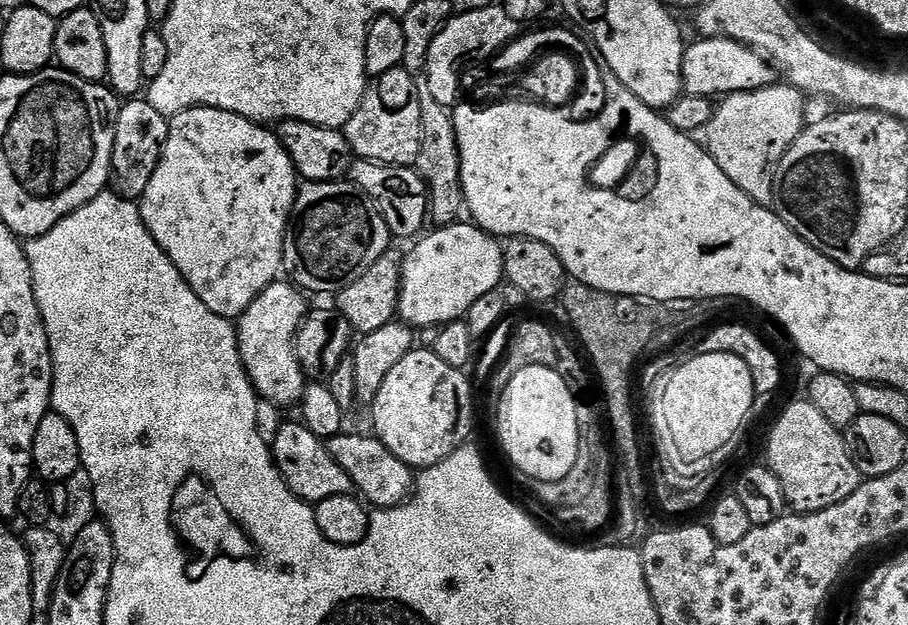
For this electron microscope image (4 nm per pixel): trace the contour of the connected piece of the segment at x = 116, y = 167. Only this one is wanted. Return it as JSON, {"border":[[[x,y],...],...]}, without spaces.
{"border":[[[132,98],[121,103],[114,134],[110,188],[123,200],[139,201],[146,186],[150,186],[150,178],[154,178],[154,170],[168,137],[168,121],[169,117],[158,114],[158,110],[154,110],[147,99]]]}

